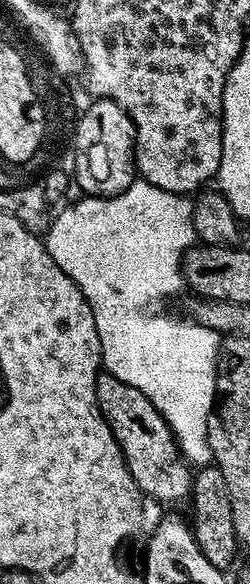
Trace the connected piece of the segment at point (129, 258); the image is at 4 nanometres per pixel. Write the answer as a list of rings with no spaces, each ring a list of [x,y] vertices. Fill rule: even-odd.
[[[136,178],[116,196],[83,196],[79,199],[54,215],[45,234],[48,254],[82,290],[92,308],[104,369],[149,398],[151,406],[170,426],[179,451],[188,463],[208,465],[212,461],[208,446],[208,418],[214,411],[220,333],[187,318],[178,320],[175,316],[158,316],[151,312],[151,304],[184,291],[183,257],[197,244],[192,197],[159,189],[145,179]]]

